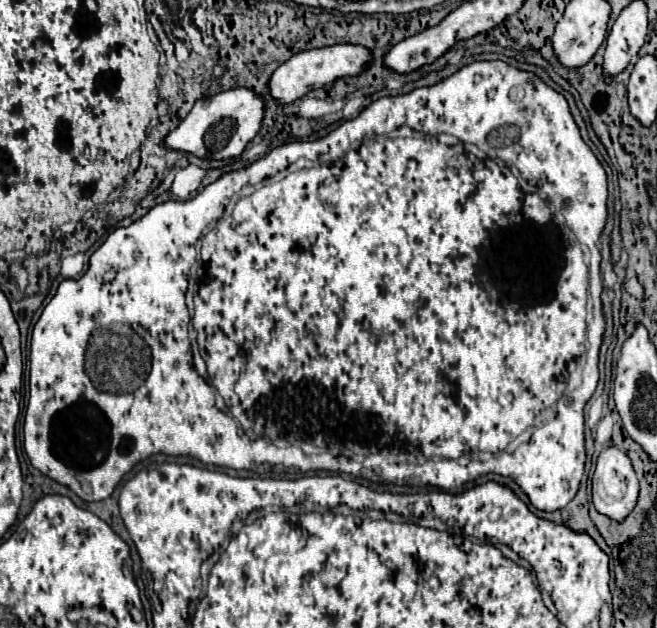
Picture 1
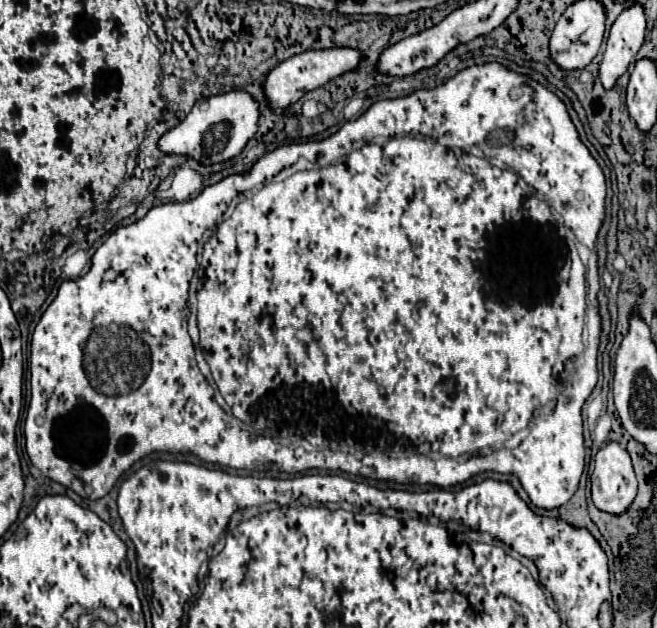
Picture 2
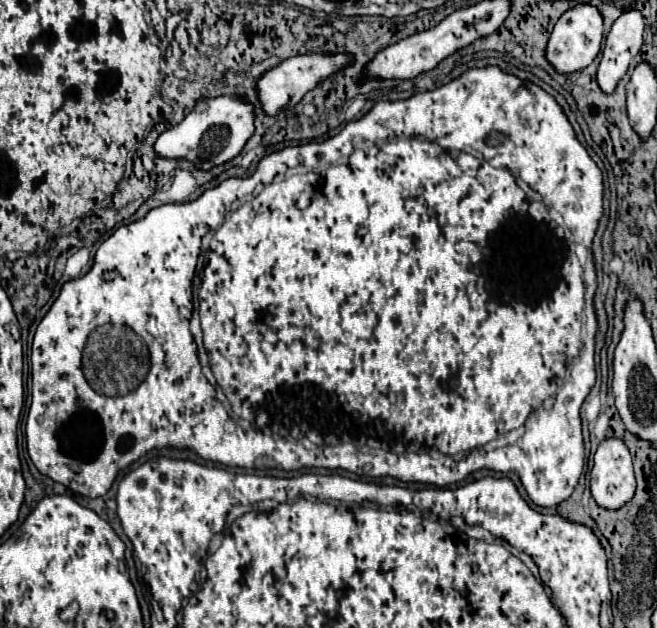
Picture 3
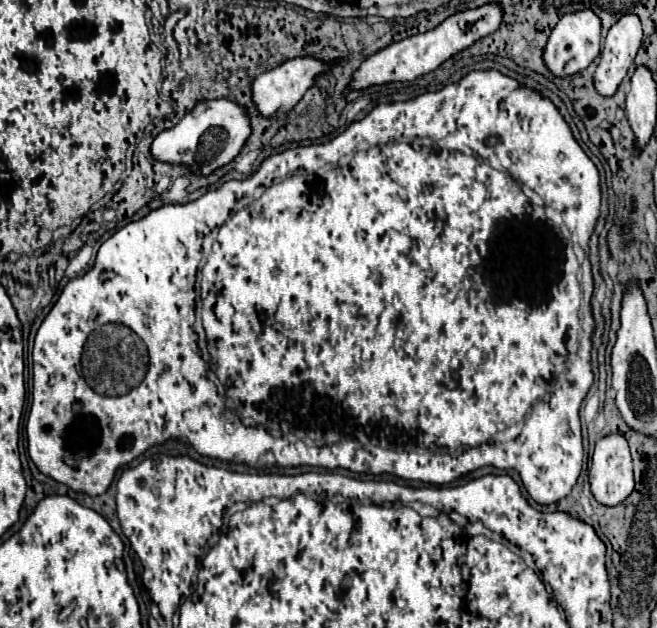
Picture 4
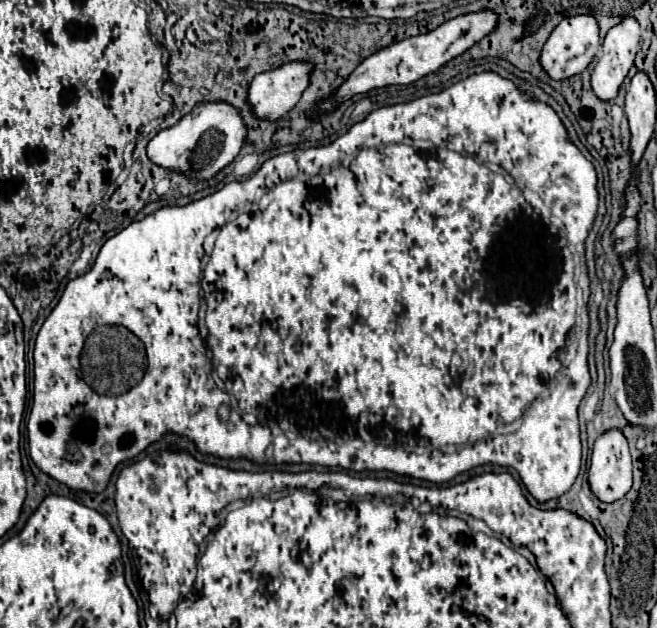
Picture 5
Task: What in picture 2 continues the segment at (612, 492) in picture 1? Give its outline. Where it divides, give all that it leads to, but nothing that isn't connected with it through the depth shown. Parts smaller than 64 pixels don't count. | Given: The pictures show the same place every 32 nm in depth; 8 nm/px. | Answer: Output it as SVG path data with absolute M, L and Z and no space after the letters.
M606 442L596 458L592 472L592 500L594 504L612 514L624 512L636 498L636 476L632 460L618 442Z

